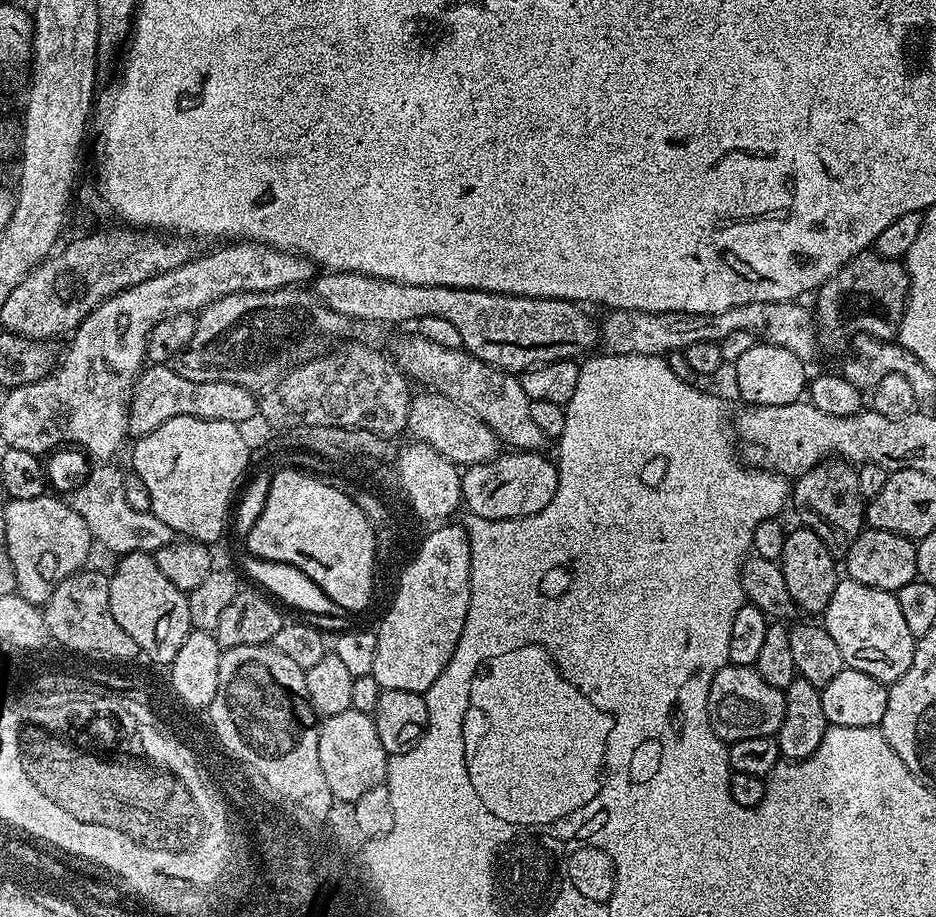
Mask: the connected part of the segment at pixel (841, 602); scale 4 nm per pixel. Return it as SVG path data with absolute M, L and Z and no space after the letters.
M847 578L837 579L834 594L830 594L830 602L822 614L822 625L834 638L845 665L854 670L862 670L862 674L870 674L870 678L880 680L891 686L895 680L902 678L906 670L910 670L910 662L914 658L917 637L910 634L910 629L898 606L896 593L887 592L874 586L866 586L862 582L854 582Z

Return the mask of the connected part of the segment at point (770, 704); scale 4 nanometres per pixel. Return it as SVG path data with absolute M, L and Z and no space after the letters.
M730 663L723 667L717 667L708 681L708 721L714 734L725 742L775 736L786 714L783 691L765 682L755 667Z

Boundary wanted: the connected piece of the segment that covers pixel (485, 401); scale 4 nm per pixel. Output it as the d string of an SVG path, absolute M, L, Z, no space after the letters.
M418 334L400 336L396 344L400 353L394 356L394 363L409 381L421 380L429 389L442 392L451 400L456 400L470 414L474 414L494 430L494 434L509 449L522 452L540 452L546 437L530 418L530 400L526 390L522 390L519 379L513 373L503 372L493 364L474 358L469 352L458 348L447 348L429 342Z

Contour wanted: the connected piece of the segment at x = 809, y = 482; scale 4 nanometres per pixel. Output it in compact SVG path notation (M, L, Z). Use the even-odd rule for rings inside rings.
M829 458L816 468L811 468L806 474L795 477L790 488L790 504L791 507L796 507L796 512L800 515L799 523L814 534L818 534L818 538L822 538L824 545L833 554L848 553L852 543L865 531L866 501L858 486L858 471L847 460Z

